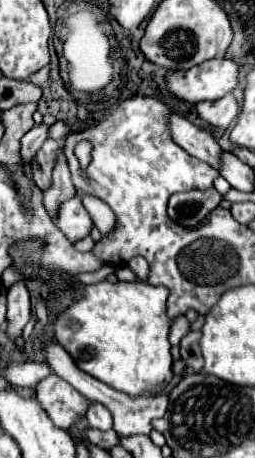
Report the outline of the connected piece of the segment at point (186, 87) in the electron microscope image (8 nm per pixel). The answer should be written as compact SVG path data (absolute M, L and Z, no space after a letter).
M214 58L214 60L202 62L198 66L192 66L188 70L176 70L176 72L166 74L168 92L180 100L192 102L192 104L198 104L202 100L218 100L224 94L232 92L236 88L236 84L238 84L238 64L234 64L232 60L226 60L226 58Z

